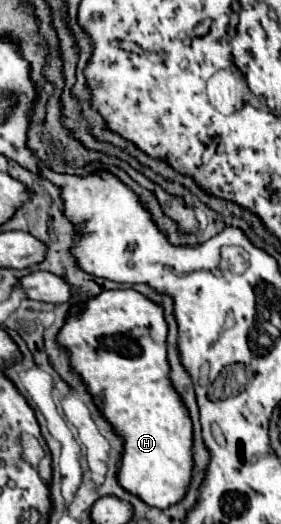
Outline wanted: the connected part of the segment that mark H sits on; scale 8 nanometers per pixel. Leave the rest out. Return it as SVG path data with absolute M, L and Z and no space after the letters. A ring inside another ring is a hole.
M109 290L97 298L91 298L83 308L73 308L63 330L59 332L59 342L71 352L71 366L81 374L87 384L89 394L103 410L113 428L125 438L123 462L117 474L119 484L141 496L149 506L169 508L181 502L189 490L193 478L193 424L181 394L175 390L167 360L167 322L163 316L163 306L151 302L141 292Z

